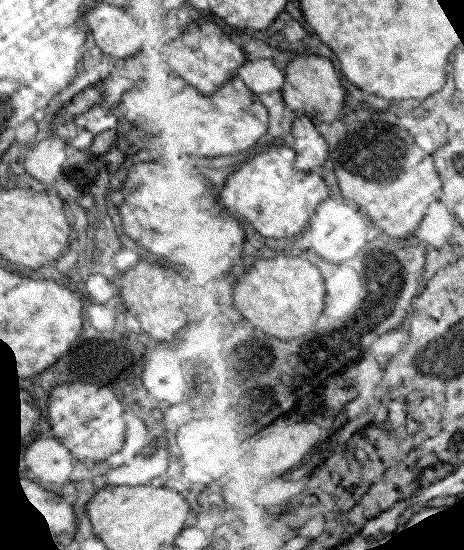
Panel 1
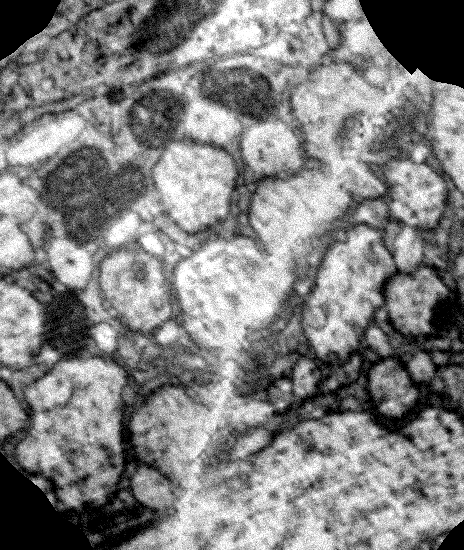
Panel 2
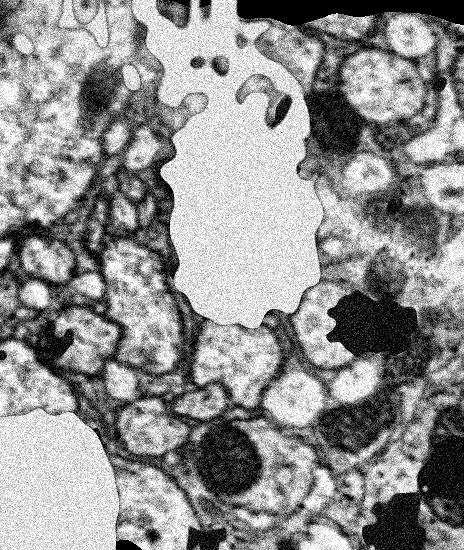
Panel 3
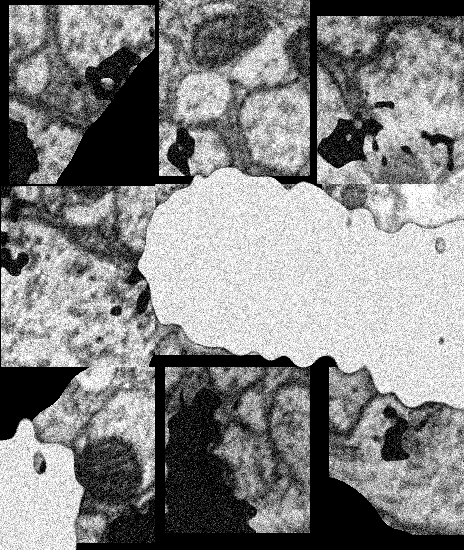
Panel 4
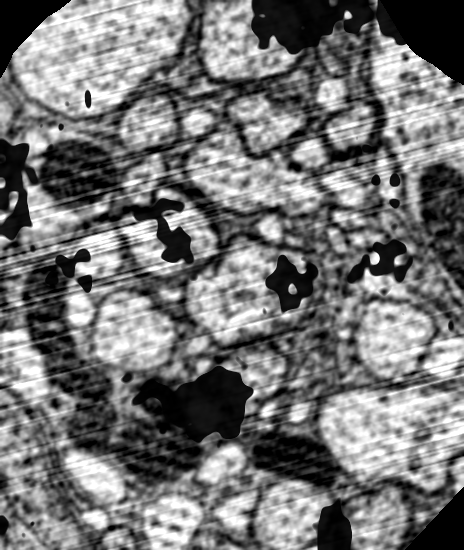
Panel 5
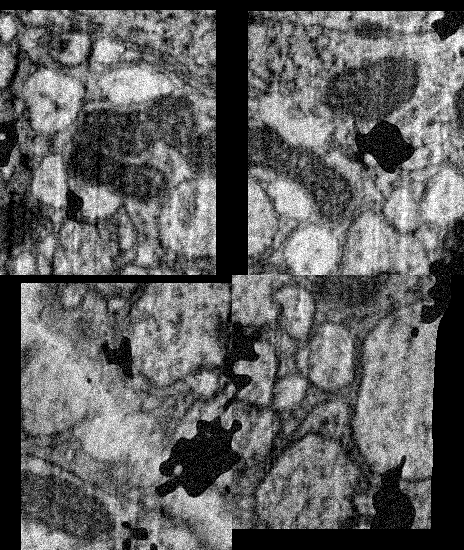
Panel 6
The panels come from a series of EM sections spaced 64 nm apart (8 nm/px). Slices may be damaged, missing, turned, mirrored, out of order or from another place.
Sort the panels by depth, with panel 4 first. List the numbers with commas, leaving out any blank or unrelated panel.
4, 2, 3, 1, 6, 5

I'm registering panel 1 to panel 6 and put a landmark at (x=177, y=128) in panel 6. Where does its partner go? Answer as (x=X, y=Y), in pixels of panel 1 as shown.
(x=307, y=390)

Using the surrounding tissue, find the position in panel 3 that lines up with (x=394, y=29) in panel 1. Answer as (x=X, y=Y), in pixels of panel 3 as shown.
(x=127, y=526)

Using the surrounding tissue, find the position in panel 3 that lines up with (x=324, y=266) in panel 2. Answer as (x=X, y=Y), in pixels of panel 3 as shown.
(x=173, y=312)

